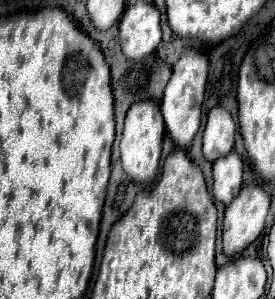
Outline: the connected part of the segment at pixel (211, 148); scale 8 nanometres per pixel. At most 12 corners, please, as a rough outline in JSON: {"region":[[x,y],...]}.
{"region":[[224,107],[208,113],[204,157],[216,161],[234,147],[236,125]]}

